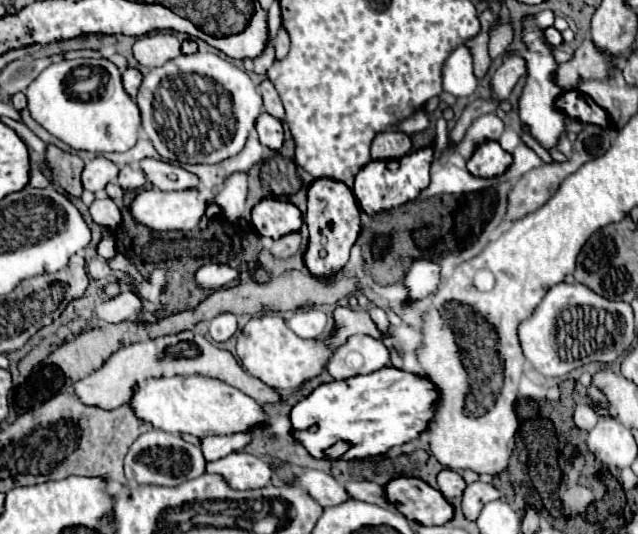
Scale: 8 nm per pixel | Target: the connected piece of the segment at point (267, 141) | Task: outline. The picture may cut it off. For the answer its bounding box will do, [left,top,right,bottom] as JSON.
[257,112,283,150]

